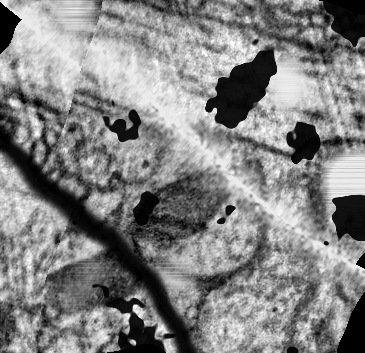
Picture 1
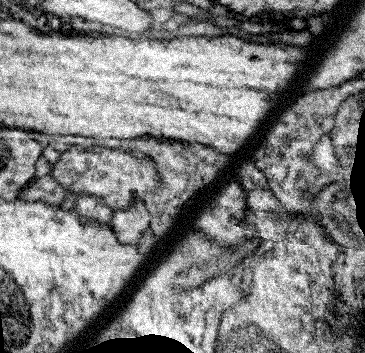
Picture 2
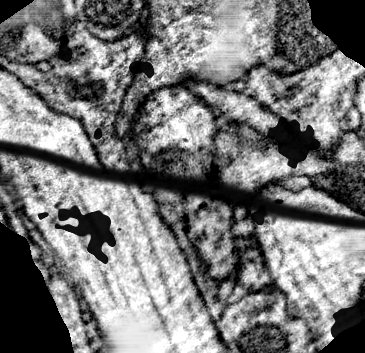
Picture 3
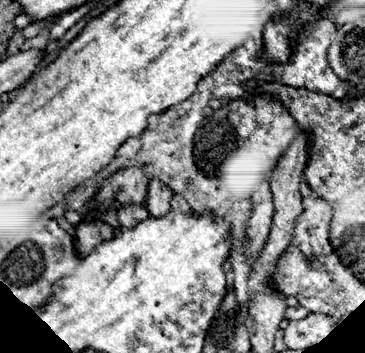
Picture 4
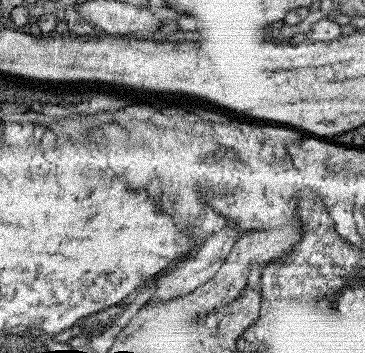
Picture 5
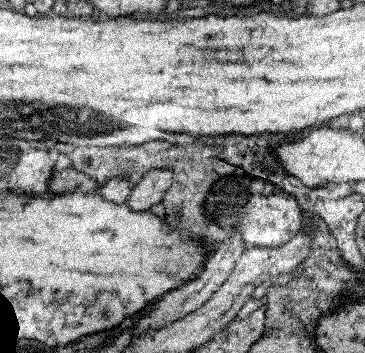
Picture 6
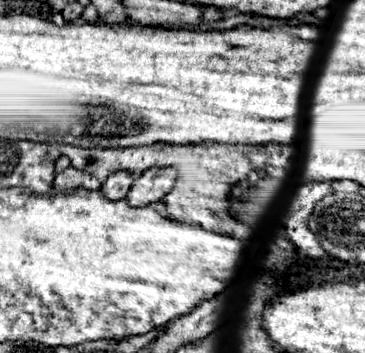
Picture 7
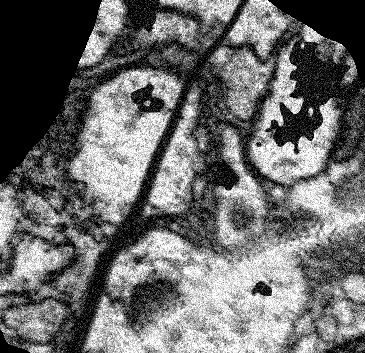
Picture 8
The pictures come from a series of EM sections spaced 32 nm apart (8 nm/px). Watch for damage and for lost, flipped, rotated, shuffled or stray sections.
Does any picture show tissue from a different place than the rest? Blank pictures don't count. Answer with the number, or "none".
8

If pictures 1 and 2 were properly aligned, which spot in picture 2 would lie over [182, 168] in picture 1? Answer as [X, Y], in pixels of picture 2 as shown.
[189, 182]

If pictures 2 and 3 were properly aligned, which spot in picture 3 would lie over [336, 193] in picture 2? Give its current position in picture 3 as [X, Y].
[99, 24]

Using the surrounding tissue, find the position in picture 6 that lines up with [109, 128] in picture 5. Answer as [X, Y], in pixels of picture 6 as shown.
[124, 160]

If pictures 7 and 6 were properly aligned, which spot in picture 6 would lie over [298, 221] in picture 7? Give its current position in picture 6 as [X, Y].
[346, 235]

